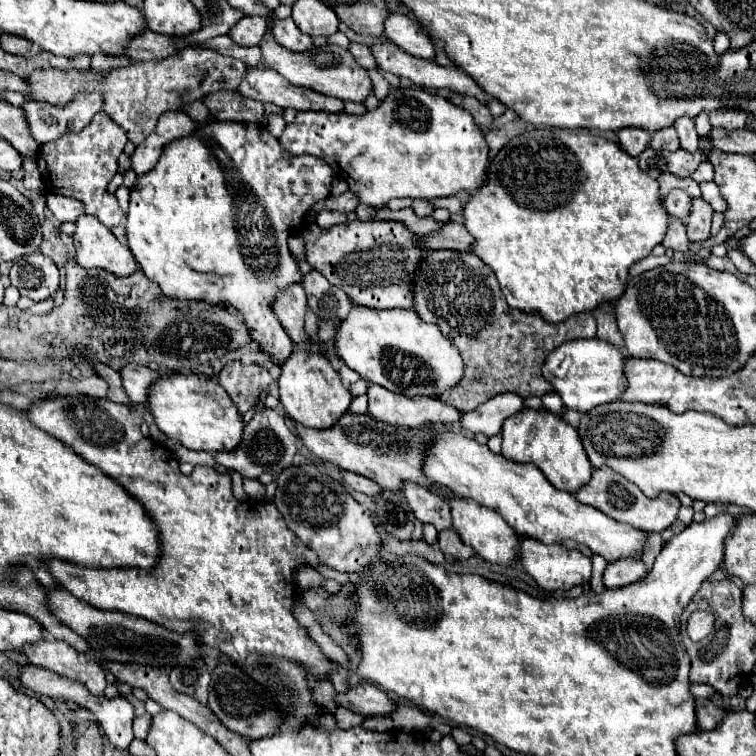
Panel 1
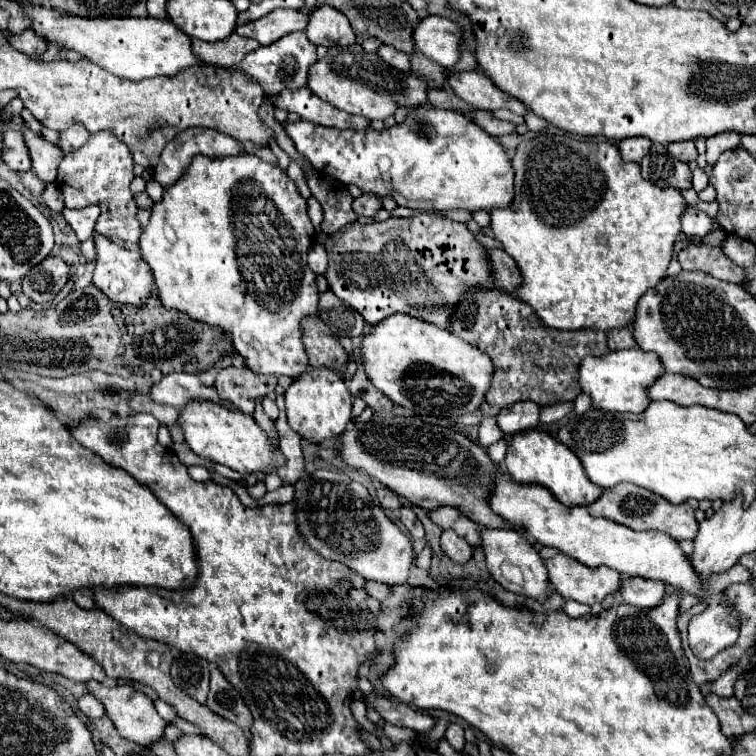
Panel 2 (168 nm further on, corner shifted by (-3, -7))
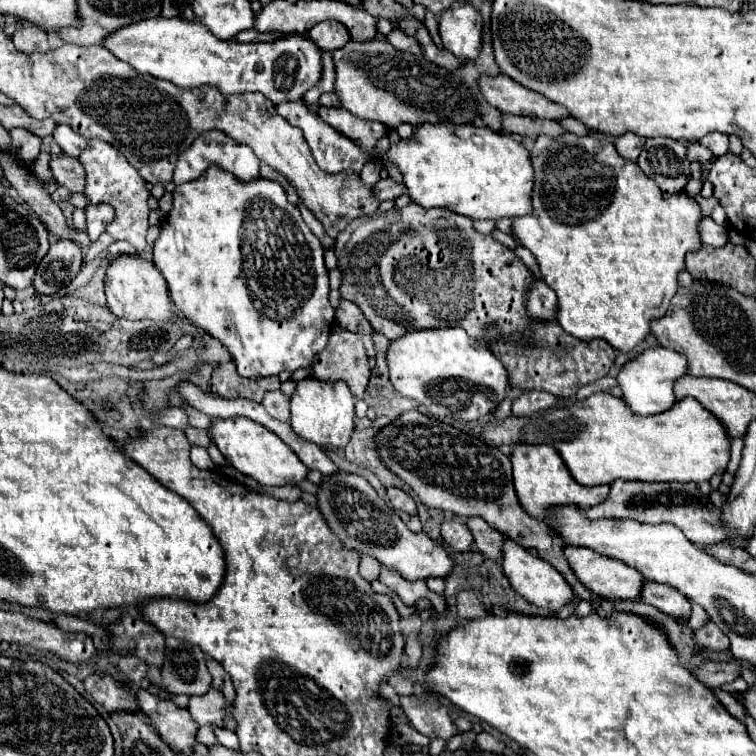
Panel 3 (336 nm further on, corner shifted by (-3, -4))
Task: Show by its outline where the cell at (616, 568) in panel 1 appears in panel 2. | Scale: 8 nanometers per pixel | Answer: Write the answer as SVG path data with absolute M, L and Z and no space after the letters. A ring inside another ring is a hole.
M625 577L621 581L619 589L623 603L635 605L635 607L655 607L661 603L665 595L665 587L661 581L651 581L651 579L641 579L641 577Z

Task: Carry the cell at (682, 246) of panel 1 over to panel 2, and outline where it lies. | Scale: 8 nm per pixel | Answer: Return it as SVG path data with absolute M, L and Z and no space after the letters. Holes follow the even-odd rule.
M687 245L679 251L677 259L681 267L687 271L703 271L707 275L713 275L717 279L731 281L731 283L743 283L745 279L743 269L733 261L729 261L717 247Z

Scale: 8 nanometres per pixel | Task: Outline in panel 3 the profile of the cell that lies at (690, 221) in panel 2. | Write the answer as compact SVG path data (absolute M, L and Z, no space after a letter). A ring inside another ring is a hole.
M705 216L699 224L699 234L701 234L701 240L703 244L709 244L713 248L719 248L719 246L725 246L729 244L729 232L725 226L719 226L715 224L709 216Z

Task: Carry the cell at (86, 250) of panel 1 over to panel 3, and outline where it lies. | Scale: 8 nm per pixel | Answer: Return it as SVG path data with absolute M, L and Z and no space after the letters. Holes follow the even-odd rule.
M119 256L115 258L105 276L105 294L109 310L125 320L161 320L161 322L173 322L175 314L171 308L169 288L161 272L155 268L153 262L141 258L141 256Z

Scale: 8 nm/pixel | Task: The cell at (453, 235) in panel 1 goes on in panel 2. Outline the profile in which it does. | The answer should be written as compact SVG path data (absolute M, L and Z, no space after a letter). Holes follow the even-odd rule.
M487 249L487 261L491 261L491 277L495 277L495 287L513 293L521 279L515 261L503 249Z

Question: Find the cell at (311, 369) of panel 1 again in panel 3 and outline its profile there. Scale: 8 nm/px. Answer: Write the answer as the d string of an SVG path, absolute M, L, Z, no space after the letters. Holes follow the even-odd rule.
M305 378L291 396L291 428L297 436L323 448L343 448L355 430L355 400L345 382L321 382Z

